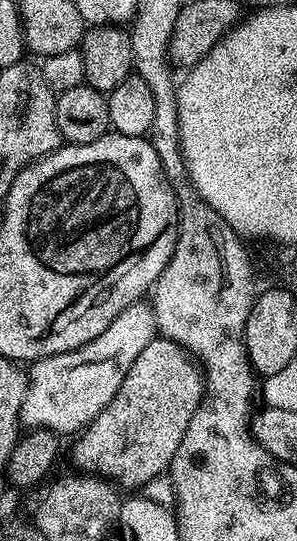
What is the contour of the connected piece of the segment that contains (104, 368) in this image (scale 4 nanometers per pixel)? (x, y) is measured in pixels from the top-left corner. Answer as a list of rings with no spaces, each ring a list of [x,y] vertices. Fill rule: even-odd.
[[[140,301],[124,308],[116,319],[93,341],[76,351],[66,351],[60,355],[50,355],[44,359],[36,359],[30,364],[27,375],[27,389],[20,408],[20,422],[29,429],[43,427],[46,431],[53,431],[60,437],[74,436],[86,429],[97,416],[113,401],[117,389],[121,389],[121,381],[125,381],[125,373],[137,361],[137,353],[149,345],[151,339],[156,338],[155,314],[150,302]]]

